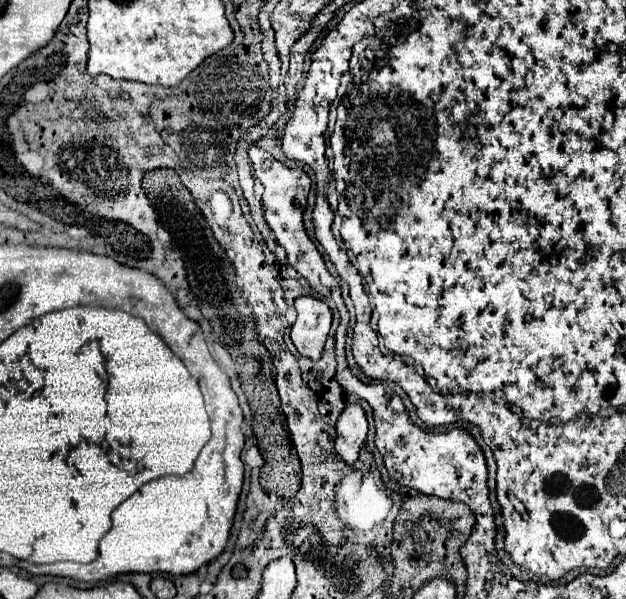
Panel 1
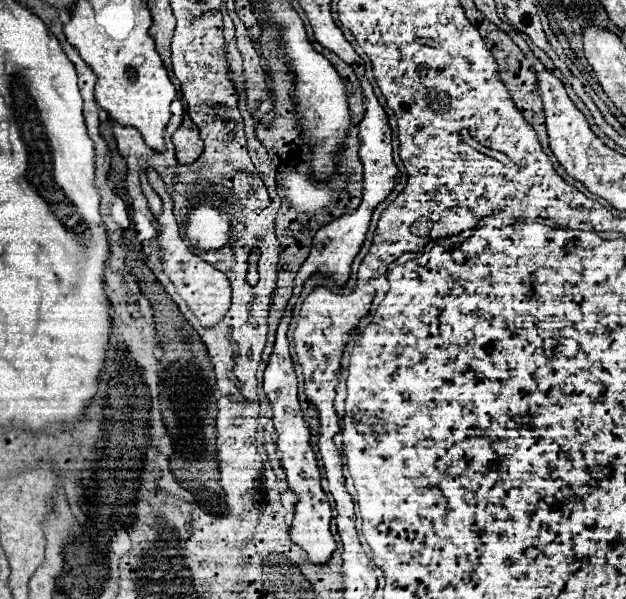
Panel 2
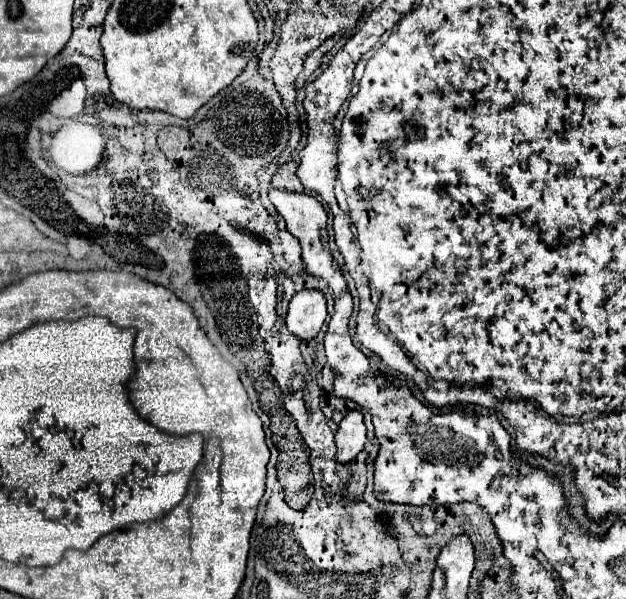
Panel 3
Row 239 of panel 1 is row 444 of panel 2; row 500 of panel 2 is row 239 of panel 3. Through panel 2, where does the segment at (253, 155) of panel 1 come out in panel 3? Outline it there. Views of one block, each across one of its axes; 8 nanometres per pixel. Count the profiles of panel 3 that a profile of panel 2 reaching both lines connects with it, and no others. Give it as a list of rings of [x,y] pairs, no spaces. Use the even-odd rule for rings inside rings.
[[[276,188],[270,190],[270,202],[276,206],[278,214],[284,218],[288,232],[298,238],[298,242],[300,242],[300,246],[302,246],[302,260],[304,260],[308,272],[310,272],[312,276],[322,278],[322,280],[328,282],[328,286],[330,286],[332,292],[334,292],[334,300],[346,300],[346,302],[336,302],[338,308],[340,308],[340,306],[350,306],[350,308],[352,308],[352,294],[350,294],[350,290],[348,290],[346,278],[342,276],[340,266],[334,262],[332,252],[330,252],[330,246],[328,246],[328,230],[326,230],[326,220],[328,220],[328,216],[326,216],[322,204],[320,204],[314,196],[284,192],[284,190],[276,190]]]

